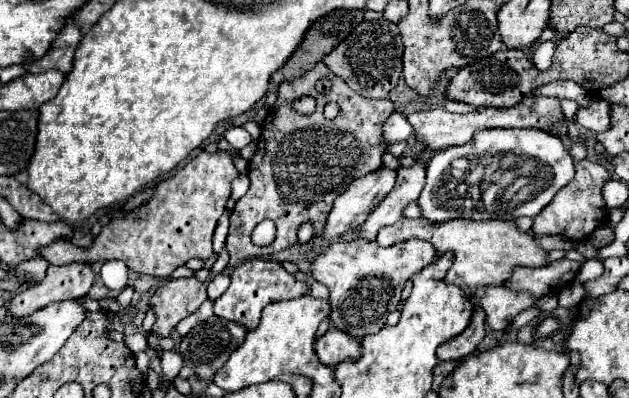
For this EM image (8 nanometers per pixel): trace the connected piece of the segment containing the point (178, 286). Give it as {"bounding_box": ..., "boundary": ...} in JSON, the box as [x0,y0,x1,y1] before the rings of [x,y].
{"bounding_box":[150,279,206,337],"boundary":[[[168,279],[150,297],[150,307],[156,313],[152,333],[158,337],[170,337],[178,321],[194,313],[206,301],[206,285],[192,279]]]}

